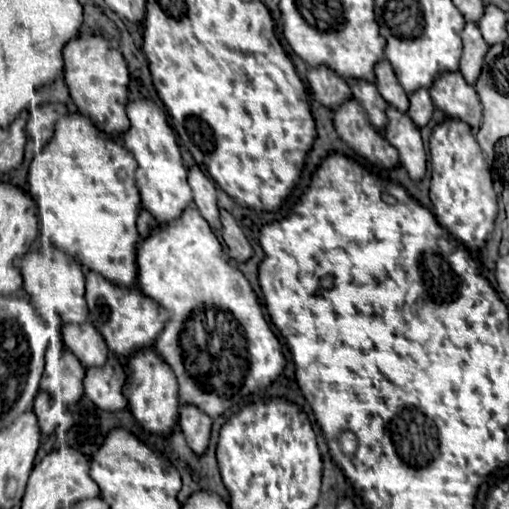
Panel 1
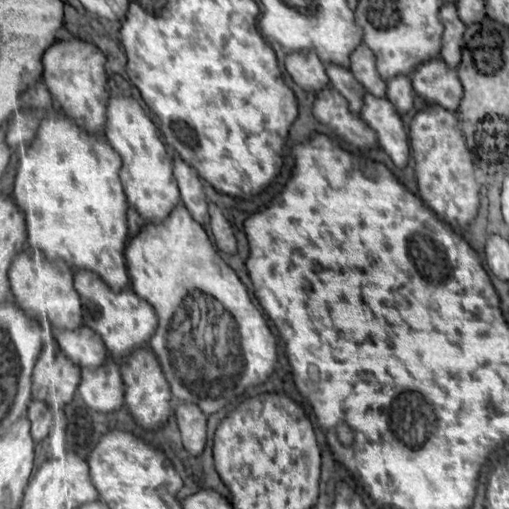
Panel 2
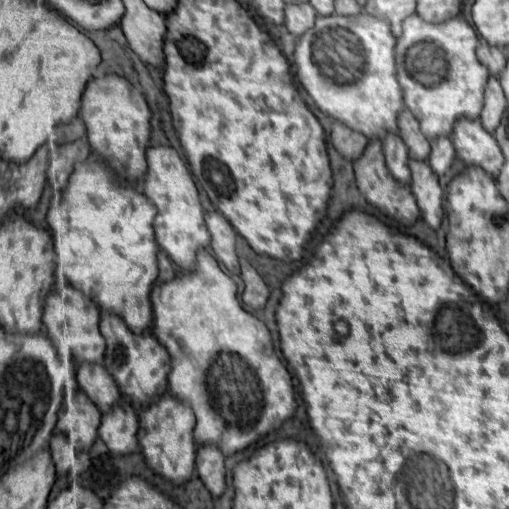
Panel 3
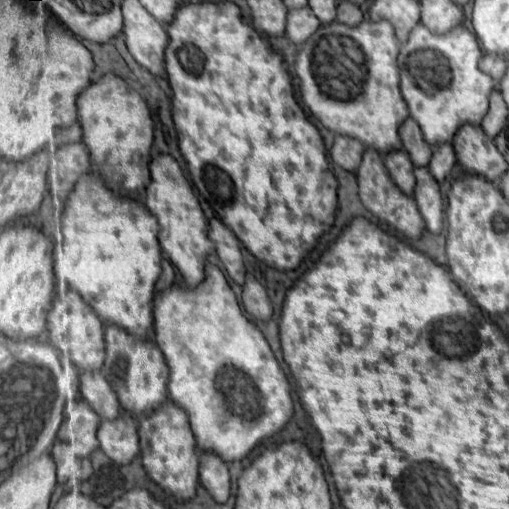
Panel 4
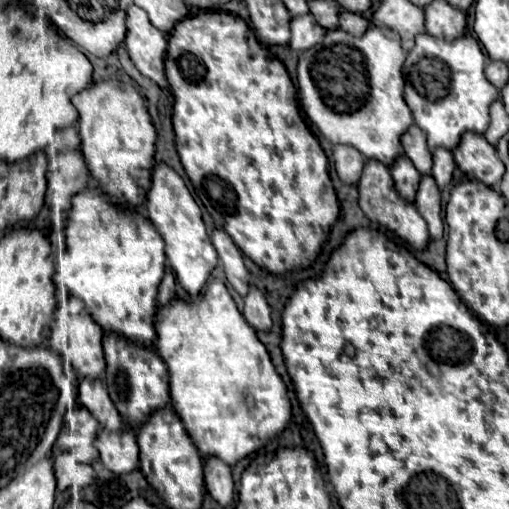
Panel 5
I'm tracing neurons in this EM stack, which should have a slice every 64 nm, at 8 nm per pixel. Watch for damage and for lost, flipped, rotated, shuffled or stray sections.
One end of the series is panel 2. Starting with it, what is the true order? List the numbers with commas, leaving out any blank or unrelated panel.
2, 1, 3, 4, 5

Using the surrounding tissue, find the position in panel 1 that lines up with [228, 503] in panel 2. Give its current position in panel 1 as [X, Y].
[226, 501]

